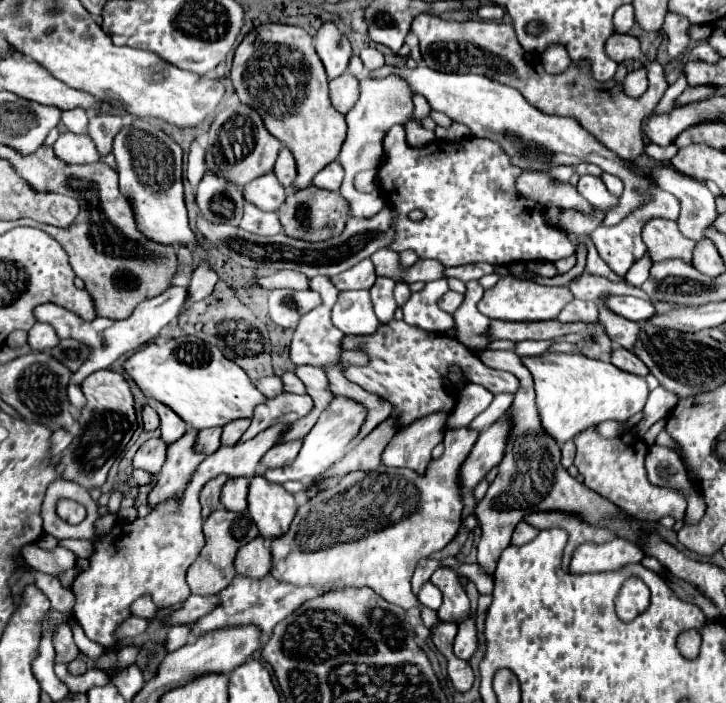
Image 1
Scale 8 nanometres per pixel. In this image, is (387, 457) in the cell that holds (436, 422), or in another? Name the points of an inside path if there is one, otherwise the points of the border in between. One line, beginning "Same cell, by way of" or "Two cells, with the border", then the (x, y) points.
Same cell, by way of (395, 449)

